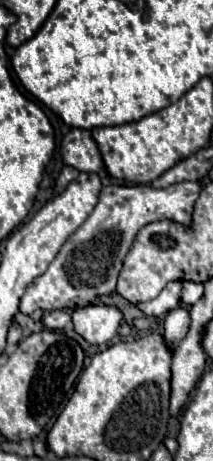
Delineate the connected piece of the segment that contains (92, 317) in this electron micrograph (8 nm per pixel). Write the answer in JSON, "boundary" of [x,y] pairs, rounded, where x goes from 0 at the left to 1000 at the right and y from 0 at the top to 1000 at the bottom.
{"boundary":[[[423,659],[347,672],[347,716],[423,746],[488,746],[554,725],[582,681],[554,664]]]}

